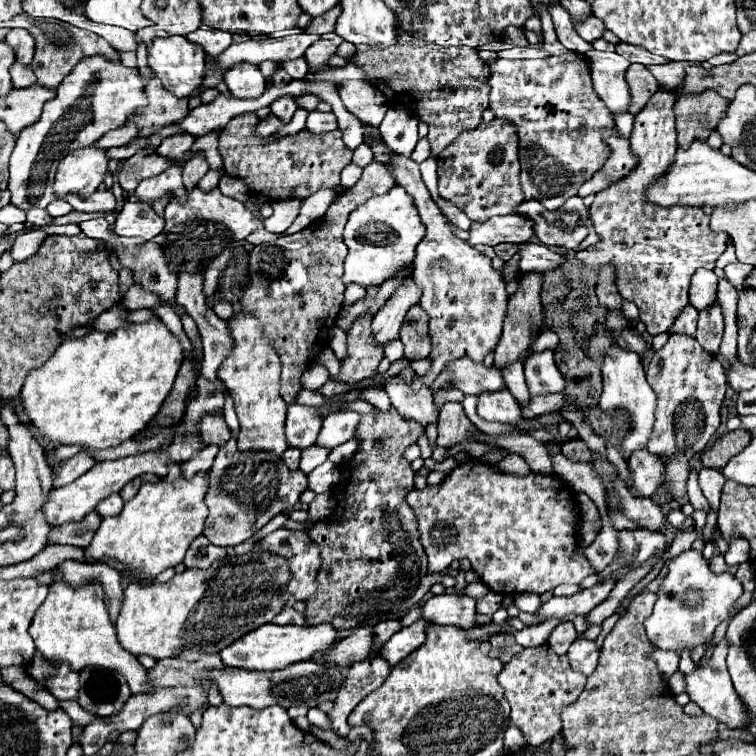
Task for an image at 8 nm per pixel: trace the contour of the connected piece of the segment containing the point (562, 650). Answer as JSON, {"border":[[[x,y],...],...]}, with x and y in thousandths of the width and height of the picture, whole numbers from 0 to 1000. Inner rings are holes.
{"border":[[[745,823],[729,836],[724,849],[734,865],[750,865],[750,857],[758,852],[761,844],[763,844],[763,836],[761,836],[758,823]]]}

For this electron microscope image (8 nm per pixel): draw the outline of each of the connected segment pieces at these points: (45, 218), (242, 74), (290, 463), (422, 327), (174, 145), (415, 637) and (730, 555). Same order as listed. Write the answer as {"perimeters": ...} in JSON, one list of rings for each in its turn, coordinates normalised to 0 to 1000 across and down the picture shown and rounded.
{"perimeters":[[[[41,278],[41,280],[36,280],[36,294],[38,296],[44,296],[44,299],[60,299],[60,296],[65,296],[70,288],[65,286],[65,280],[60,280],[60,278]]],[[[311,85],[308,90],[303,90],[303,95],[298,95],[295,108],[313,130],[340,130],[353,116],[345,93],[335,85]]],[[[380,593],[377,601],[372,603],[374,611],[380,614],[382,622],[393,622],[396,619],[396,606],[398,606],[398,595],[390,595],[390,593]]],[[[554,402],[544,405],[536,418],[536,426],[530,431],[530,452],[536,455],[538,476],[557,476],[565,474],[570,466],[567,418],[560,413]]],[[[239,175],[239,177],[218,183],[213,188],[213,193],[208,196],[208,201],[213,201],[213,206],[224,206],[224,212],[239,212],[239,206],[245,206],[245,201],[250,201],[255,188],[258,188],[258,180]]],[[[552,820],[538,831],[530,831],[520,839],[520,844],[504,857],[504,870],[509,870],[517,881],[528,878],[536,868],[541,868],[546,860],[552,860],[562,849],[562,828],[565,820]]],[[[972,712],[970,720],[964,720],[964,730],[959,733],[959,743],[964,749],[970,749],[970,746],[983,746],[988,741],[991,741],[991,722],[980,712]]]]}

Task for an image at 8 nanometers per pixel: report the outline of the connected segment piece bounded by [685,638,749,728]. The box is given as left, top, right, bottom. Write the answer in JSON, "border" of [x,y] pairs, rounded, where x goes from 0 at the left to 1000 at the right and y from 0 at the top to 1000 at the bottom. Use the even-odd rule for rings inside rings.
{"border":[[[956,844],[948,854],[946,854],[946,862],[943,868],[938,870],[938,876],[933,881],[919,881],[919,886],[914,892],[906,892],[906,915],[911,918],[911,923],[917,929],[922,929],[922,934],[927,934],[927,939],[938,947],[943,947],[946,952],[962,958],[964,963],[985,963],[988,960],[988,942],[970,910],[970,902],[967,902],[967,894],[962,889],[962,881],[959,881],[959,868],[962,868],[962,857],[964,857],[964,849],[962,844]]]}

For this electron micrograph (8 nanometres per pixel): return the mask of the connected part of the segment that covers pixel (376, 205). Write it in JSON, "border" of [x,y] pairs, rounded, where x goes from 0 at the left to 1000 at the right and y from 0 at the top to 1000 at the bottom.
{"border":[[[522,243],[512,257],[488,262],[464,280],[456,299],[456,323],[462,336],[456,341],[454,373],[472,373],[483,381],[491,376],[507,376],[515,365],[520,365],[520,360],[525,360],[525,354],[546,349],[549,328],[557,320],[557,312],[562,312],[562,299],[552,286],[546,259],[541,259],[536,249]]]}

